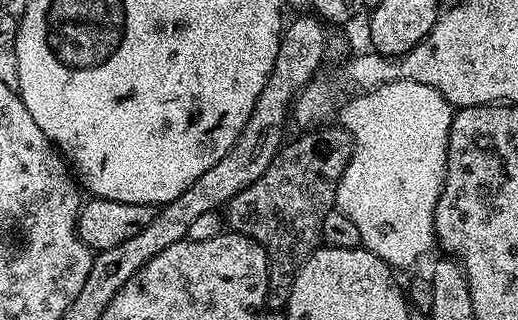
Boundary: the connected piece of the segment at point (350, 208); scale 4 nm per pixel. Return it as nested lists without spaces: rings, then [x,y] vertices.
[[[400,79],[394,83],[383,83],[374,91],[367,91],[350,98],[348,102],[340,108],[340,126],[347,128],[353,135],[353,156],[349,158],[349,164],[345,167],[345,172],[341,174],[340,181],[337,182],[337,197],[335,200],[336,210],[342,211],[351,221],[355,221],[355,229],[359,229],[361,246],[366,251],[375,253],[390,268],[413,267],[432,247],[435,247],[435,212],[437,209],[437,197],[441,193],[443,180],[445,178],[445,154],[449,151],[449,130],[453,124],[455,108],[445,96],[440,95],[431,85],[419,85],[410,79]]]

